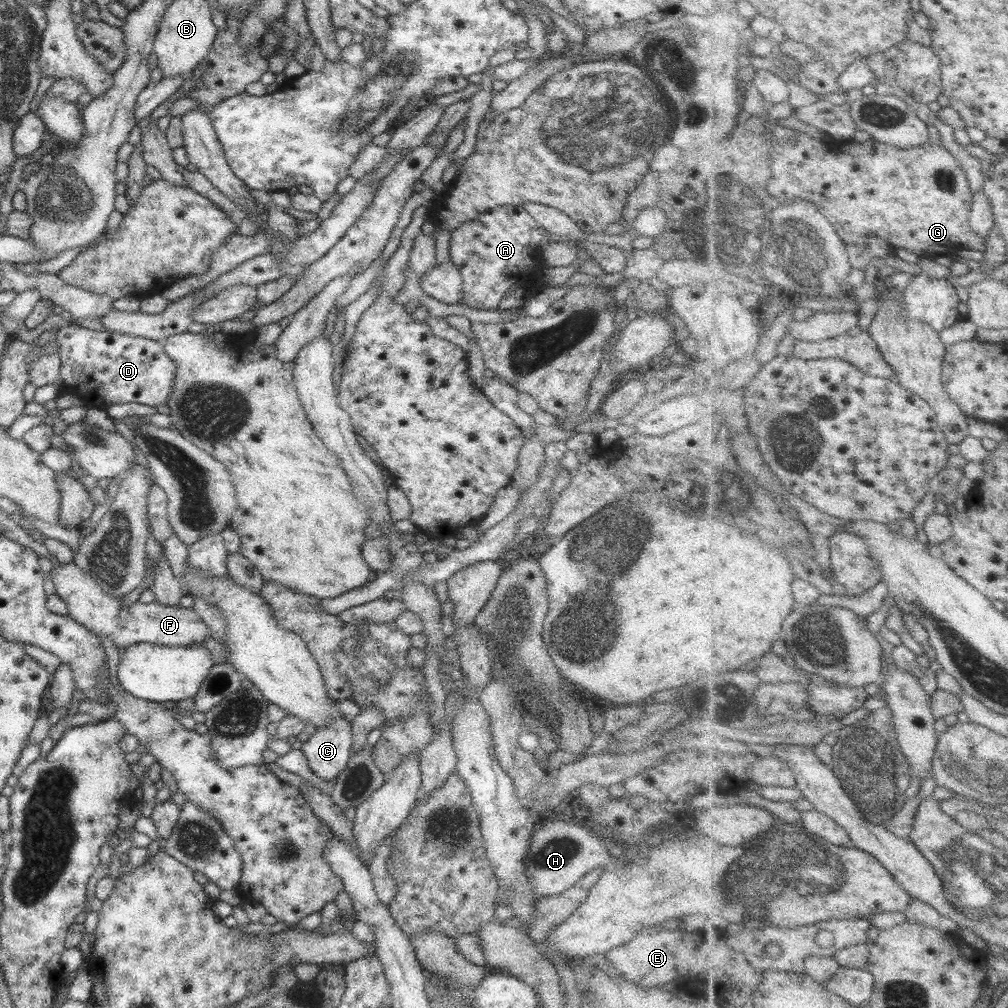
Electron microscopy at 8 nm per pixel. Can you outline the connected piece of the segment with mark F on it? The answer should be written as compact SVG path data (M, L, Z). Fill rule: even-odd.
M74 562L55 565L47 577L52 579L56 592L68 607L68 616L77 620L82 626L94 632L96 636L107 636L114 642L116 648L122 650L130 644L158 644L162 647L198 647L205 646L206 638L210 637L210 627L198 616L192 607L181 607L178 605L163 605L154 600L152 603L143 604L138 601L132 605L120 605L121 598L114 598L105 594L100 585L90 576L89 572L83 570Z

